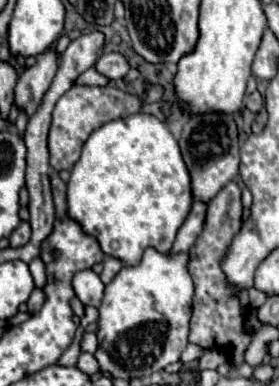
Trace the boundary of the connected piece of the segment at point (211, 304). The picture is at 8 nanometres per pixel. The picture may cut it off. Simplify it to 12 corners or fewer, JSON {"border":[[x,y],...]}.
{"border":[[240,187],[208,201],[190,249],[190,343],[244,361],[238,293],[220,261],[242,227]]}

